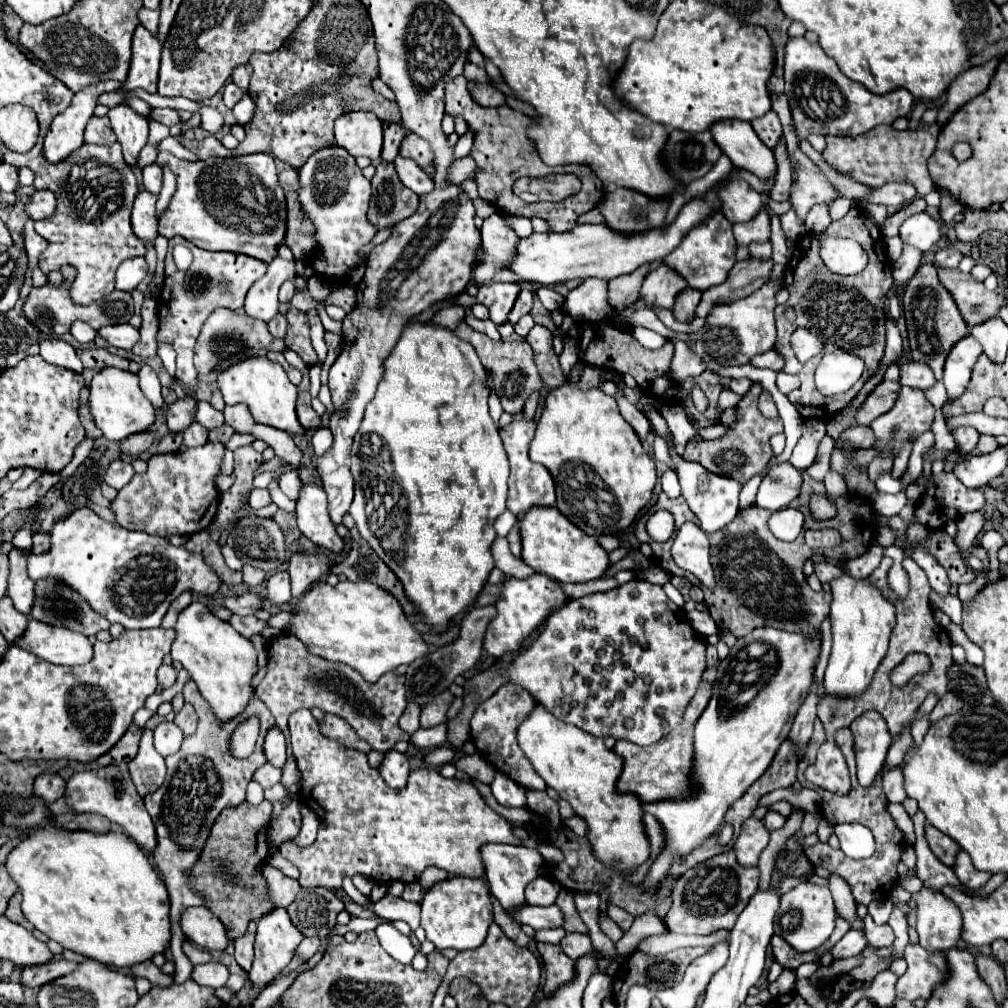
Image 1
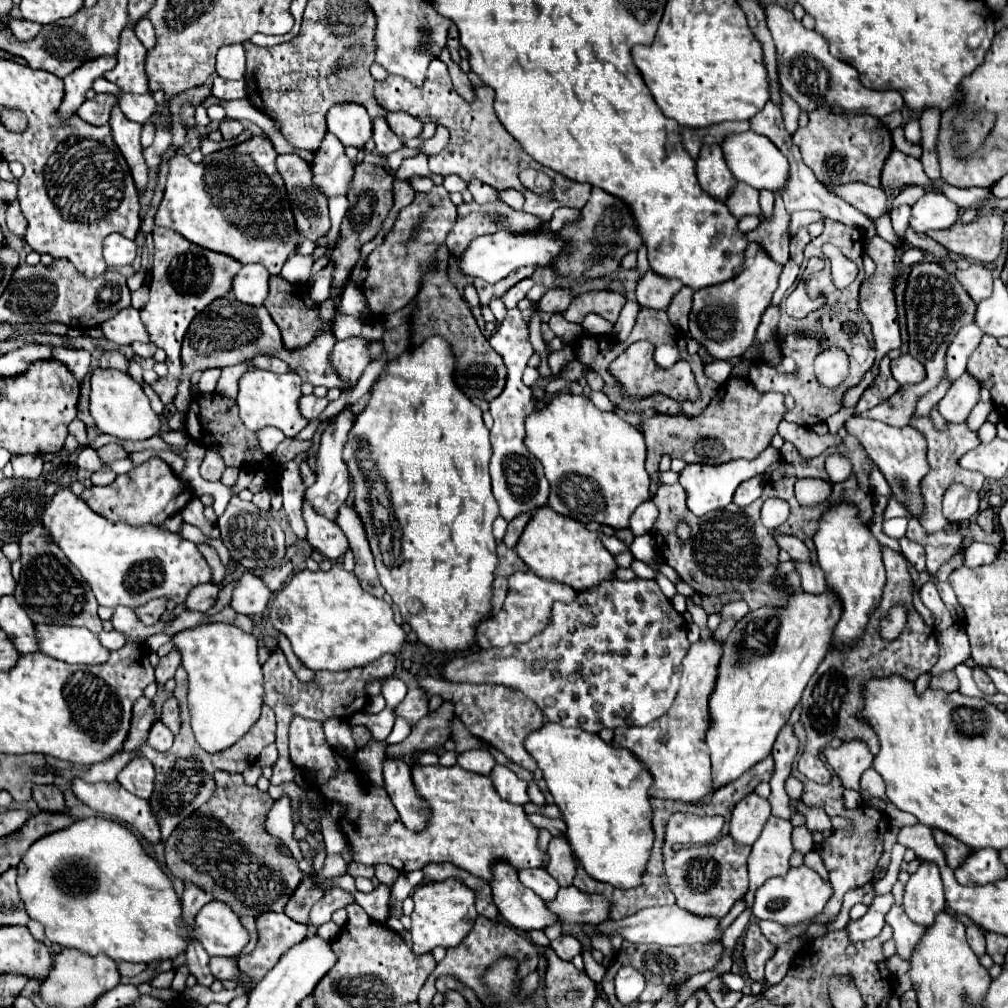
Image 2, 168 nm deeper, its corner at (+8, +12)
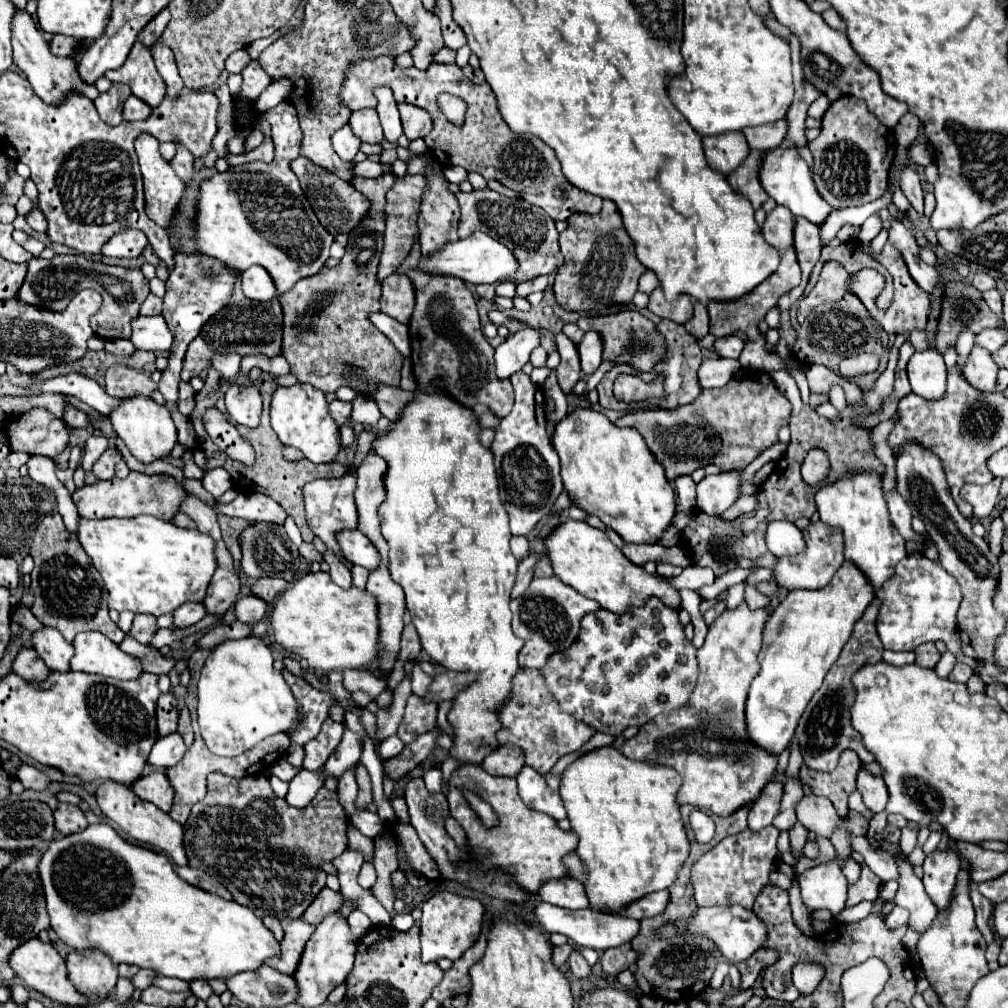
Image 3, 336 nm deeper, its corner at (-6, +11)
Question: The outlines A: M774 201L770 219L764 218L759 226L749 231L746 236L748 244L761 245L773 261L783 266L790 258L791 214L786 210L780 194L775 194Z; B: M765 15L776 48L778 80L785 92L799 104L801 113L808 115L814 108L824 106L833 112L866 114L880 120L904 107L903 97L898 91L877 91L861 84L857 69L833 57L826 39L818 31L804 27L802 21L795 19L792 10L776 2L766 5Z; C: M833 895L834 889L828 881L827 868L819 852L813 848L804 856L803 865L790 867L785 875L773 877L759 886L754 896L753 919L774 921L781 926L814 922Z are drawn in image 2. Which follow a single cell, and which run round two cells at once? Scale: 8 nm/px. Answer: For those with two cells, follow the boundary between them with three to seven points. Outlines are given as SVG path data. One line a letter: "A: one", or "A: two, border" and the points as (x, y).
A: one
B: one
C: two, border (804, 864), (816, 872), (827, 880)

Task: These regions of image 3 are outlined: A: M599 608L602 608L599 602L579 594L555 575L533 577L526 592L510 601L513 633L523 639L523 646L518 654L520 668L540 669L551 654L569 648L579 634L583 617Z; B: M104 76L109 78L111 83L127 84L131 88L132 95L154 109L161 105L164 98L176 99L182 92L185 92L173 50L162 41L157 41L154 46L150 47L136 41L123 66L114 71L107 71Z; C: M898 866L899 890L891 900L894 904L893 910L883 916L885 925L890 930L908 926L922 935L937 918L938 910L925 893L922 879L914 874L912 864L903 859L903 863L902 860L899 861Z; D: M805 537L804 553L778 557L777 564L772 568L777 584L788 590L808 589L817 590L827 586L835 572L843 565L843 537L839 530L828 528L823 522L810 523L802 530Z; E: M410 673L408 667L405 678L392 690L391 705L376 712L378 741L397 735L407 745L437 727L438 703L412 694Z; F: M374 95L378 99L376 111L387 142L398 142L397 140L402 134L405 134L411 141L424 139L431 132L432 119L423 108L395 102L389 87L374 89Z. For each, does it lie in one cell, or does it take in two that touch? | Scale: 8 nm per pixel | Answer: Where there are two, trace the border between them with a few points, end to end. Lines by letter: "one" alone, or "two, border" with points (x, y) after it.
A: one
B: two, border (150, 47), (155, 69), (165, 84), (165, 97)
C: two, border (894, 905), (898, 904), (908, 911), (907, 925)
D: one
E: two, border (411, 693), (406, 699), (404, 713), (397, 726), (396, 734)
F: two, border (398, 103), (397, 108), (404, 133)

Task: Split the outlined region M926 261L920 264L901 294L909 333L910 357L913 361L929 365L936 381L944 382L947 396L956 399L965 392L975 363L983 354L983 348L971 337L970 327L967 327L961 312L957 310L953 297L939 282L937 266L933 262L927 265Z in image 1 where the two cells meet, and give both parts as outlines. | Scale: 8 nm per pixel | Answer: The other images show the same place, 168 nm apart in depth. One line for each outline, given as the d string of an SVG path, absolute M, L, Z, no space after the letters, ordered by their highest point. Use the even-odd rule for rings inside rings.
M923 261L915 275L907 282L902 291L902 310L907 321L910 357L913 361L926 363L933 371L938 382L943 378L945 359L956 341L970 334L961 312L957 310L953 297L938 279L938 268L933 262Z
M971 334L962 337L951 347L945 359L942 378L950 399L959 398L965 392L971 372L981 354L983 354L983 348L974 337L971 337Z

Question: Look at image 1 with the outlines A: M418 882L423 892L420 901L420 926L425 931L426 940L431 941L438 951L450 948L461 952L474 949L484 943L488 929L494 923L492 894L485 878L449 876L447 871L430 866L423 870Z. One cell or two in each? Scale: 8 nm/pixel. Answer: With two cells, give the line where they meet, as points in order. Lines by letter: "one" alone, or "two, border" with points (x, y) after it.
A: two, border (449, 876), (434, 883), (423, 893)

